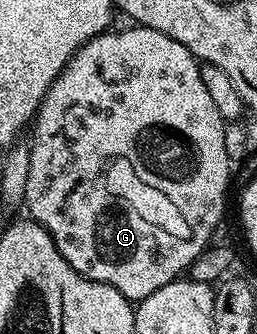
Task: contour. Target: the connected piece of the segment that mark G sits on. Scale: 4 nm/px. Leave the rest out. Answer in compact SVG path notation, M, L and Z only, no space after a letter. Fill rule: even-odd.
M127 26L124 32L108 30L92 38L76 50L61 74L49 86L45 98L35 114L33 129L35 133L29 138L31 157L29 158L28 180L22 203L28 208L30 219L44 228L55 239L57 250L82 276L89 280L100 280L103 284L112 284L126 299L132 302L144 300L149 294L161 290L169 282L180 279L190 269L192 262L198 258L204 248L212 243L211 235L223 216L223 207L227 204L227 183L231 180L233 163L225 150L225 132L227 124L217 114L209 90L201 78L201 64L195 55L181 42L161 34L161 30L142 26Z

